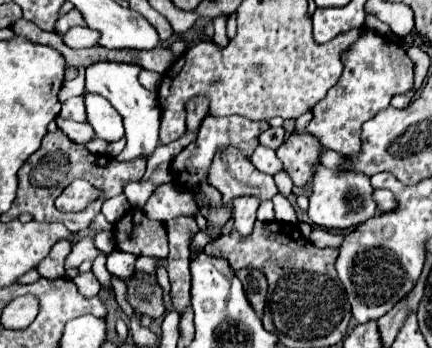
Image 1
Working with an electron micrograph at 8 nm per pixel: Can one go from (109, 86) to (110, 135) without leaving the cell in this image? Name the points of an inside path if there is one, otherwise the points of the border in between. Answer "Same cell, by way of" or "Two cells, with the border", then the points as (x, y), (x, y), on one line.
Two cells, with the border (89, 93), (99, 94), (100, 96), (106, 98), (108, 102), (112, 103), (112, 106), (116, 108), (118, 114), (123, 118), (125, 136)

